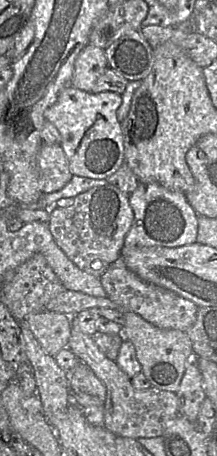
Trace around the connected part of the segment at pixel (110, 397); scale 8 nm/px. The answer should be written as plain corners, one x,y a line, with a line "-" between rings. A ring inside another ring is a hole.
72,327
67,348
79,362
87,364
106,388
103,404
104,423
108,431
121,437
133,439
156,438
164,435
165,429
178,414
179,399
176,393
159,389
137,390
130,378
115,361
109,360
97,347
94,339

